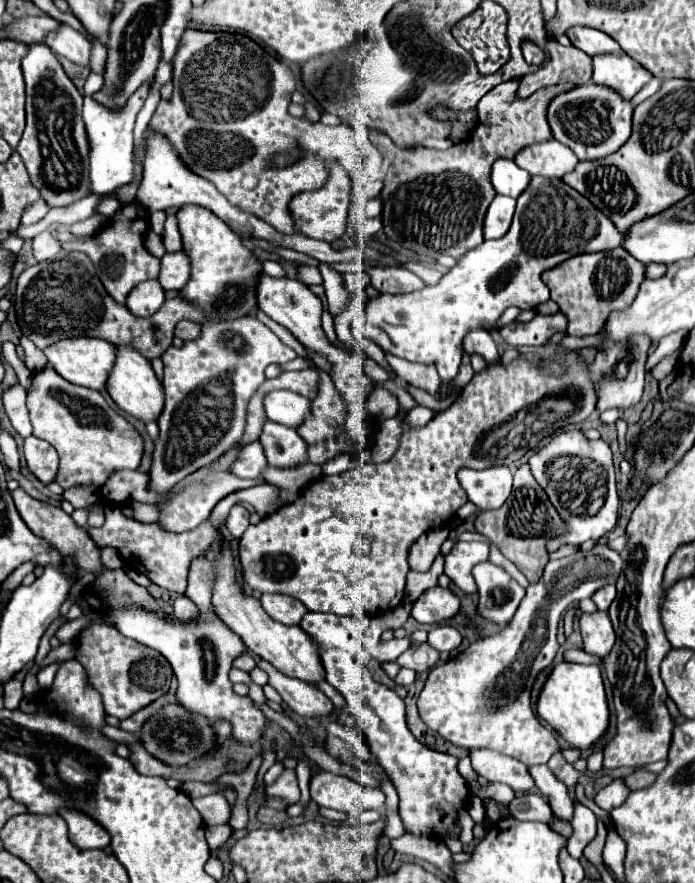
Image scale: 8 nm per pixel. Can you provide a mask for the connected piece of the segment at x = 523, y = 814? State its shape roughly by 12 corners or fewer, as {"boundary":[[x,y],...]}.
{"boundary":[[539,793],[517,795],[509,805],[521,821],[549,823],[551,807]]}

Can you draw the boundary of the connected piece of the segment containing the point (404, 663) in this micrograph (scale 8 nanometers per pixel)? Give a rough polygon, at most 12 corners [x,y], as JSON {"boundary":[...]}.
{"boundary":[[429,643],[409,647],[397,657],[401,667],[415,673],[435,665],[439,653]]}

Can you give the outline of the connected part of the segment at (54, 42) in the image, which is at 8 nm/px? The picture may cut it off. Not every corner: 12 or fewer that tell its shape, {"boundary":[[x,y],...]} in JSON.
{"boundary":[[69,25],[47,45],[65,59],[89,67],[91,41]]}

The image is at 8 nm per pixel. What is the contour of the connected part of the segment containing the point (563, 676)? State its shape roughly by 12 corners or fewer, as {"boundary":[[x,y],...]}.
{"boundary":[[597,665],[553,667],[537,713],[575,749],[609,729]]}

